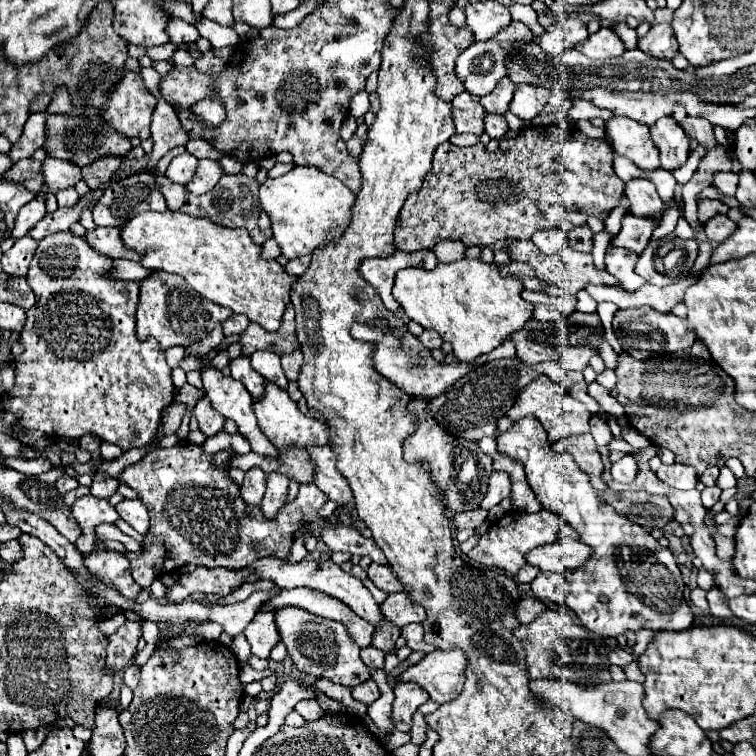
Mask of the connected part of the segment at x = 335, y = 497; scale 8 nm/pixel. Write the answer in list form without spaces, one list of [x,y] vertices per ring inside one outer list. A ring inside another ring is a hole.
[[[327,444],[323,448],[307,448],[307,452],[313,458],[313,462],[317,464],[315,486],[321,492],[325,492],[329,496],[329,500],[333,500],[337,506],[341,506],[343,510],[351,512],[353,510],[351,488],[349,488],[345,476],[337,472],[335,454],[331,452],[331,446]]]

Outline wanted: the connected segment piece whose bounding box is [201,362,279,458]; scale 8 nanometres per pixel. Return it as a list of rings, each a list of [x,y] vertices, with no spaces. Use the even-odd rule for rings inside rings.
[[[209,362],[203,364],[201,378],[203,378],[203,386],[205,386],[205,396],[211,400],[211,406],[219,414],[223,414],[225,418],[231,418],[237,424],[239,434],[243,434],[249,440],[251,450],[257,454],[269,456],[269,458],[279,458],[279,450],[263,436],[263,432],[257,426],[257,418],[253,414],[253,400],[251,400],[251,394],[247,392],[247,388],[243,388],[243,384],[239,384],[239,380],[231,380],[231,376],[223,376],[219,370],[211,368]]]

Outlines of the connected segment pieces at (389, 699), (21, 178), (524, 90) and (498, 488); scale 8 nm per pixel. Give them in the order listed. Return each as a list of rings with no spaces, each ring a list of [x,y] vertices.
[[[375,672],[373,674],[375,682],[381,688],[381,698],[375,700],[375,704],[371,704],[369,708],[369,718],[375,722],[377,730],[383,734],[393,732],[393,720],[391,720],[391,704],[393,704],[393,688],[387,684],[385,672]]]
[[[25,158],[13,164],[11,170],[7,170],[3,176],[7,176],[7,180],[15,180],[17,184],[23,184],[27,190],[31,192],[41,192],[43,190],[43,172],[41,172],[41,164],[39,160],[33,158]]]
[[[517,84],[509,110],[523,120],[533,120],[545,108],[549,98],[551,98],[551,92],[547,88],[539,88],[531,84]]]
[[[493,472],[491,480],[489,480],[489,490],[481,502],[481,508],[489,510],[495,504],[499,504],[503,498],[507,498],[511,494],[511,480],[507,472]]]

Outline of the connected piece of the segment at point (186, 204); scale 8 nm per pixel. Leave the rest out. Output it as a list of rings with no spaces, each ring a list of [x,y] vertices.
[[[153,170],[153,174],[157,178],[157,190],[165,196],[169,210],[183,212],[193,218],[207,218],[209,222],[227,226],[227,228],[245,228],[255,244],[263,244],[265,240],[269,240],[273,236],[271,220],[259,202],[259,182],[255,178],[247,178],[243,172],[223,174],[211,192],[207,192],[203,196],[191,196],[185,192],[185,186],[173,184],[159,170]]]

